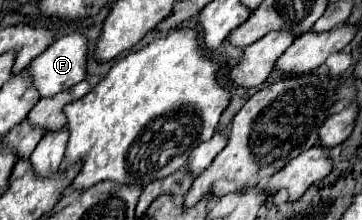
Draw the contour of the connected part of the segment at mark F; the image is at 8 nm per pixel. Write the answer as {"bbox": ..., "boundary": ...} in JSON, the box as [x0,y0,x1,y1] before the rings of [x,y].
{"bbox":[30,32,88,96],"boundary":[[[80,32],[66,34],[30,64],[30,76],[40,96],[54,96],[86,76],[88,40]]]}

